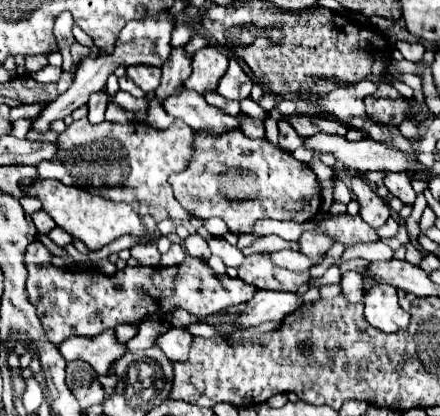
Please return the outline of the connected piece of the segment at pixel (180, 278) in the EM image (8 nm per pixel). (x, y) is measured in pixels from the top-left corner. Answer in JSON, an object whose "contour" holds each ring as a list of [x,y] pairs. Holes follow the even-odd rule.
{"contour":[[[37,239],[27,247],[25,263],[29,269],[27,293],[29,301],[37,307],[37,317],[43,323],[45,335],[51,343],[59,345],[69,335],[87,335],[95,337],[103,329],[113,329],[121,323],[141,323],[147,315],[169,313],[175,307],[187,309],[195,317],[209,317],[219,313],[231,305],[247,303],[257,287],[231,279],[229,275],[215,275],[205,259],[185,257],[185,261],[177,267],[125,267],[115,275],[101,275],[97,269],[61,269],[51,263],[51,253]],[[133,291],[141,291],[143,299],[133,303]]]}

